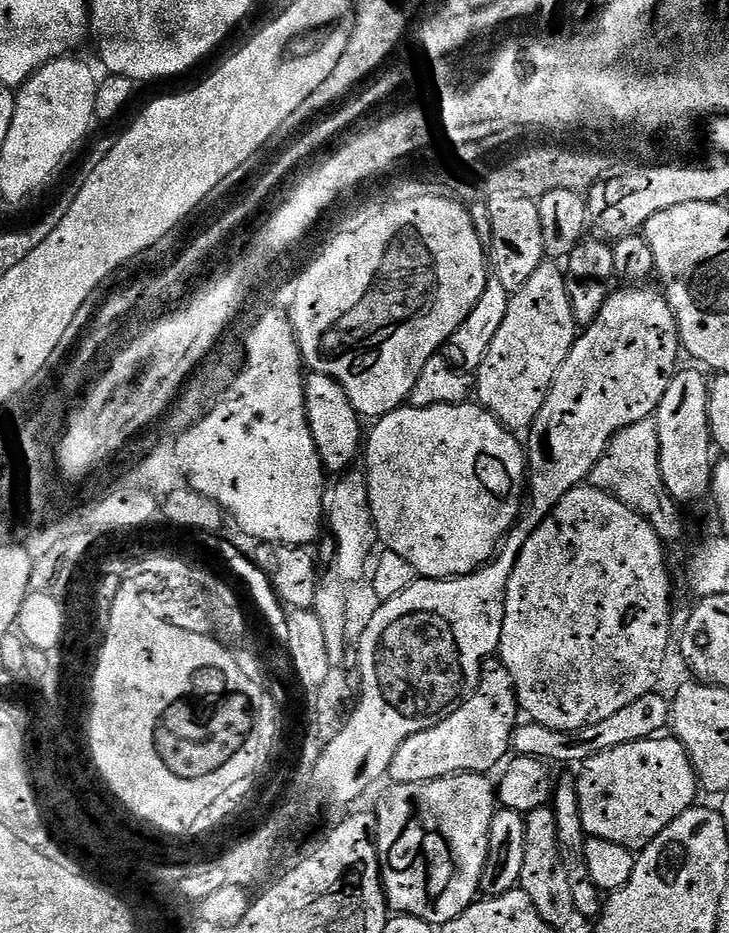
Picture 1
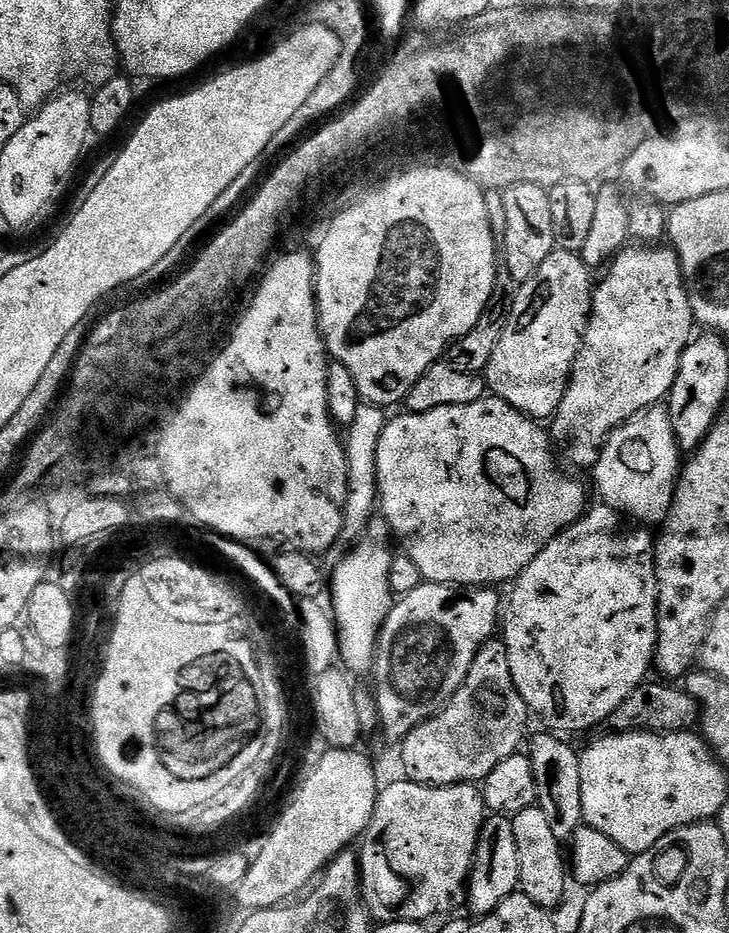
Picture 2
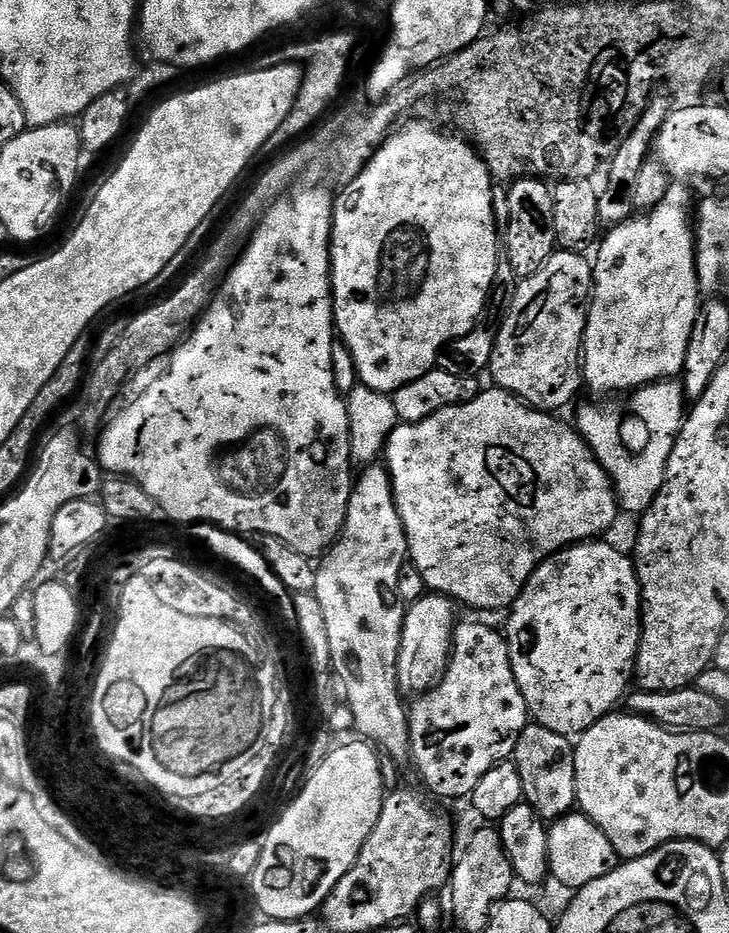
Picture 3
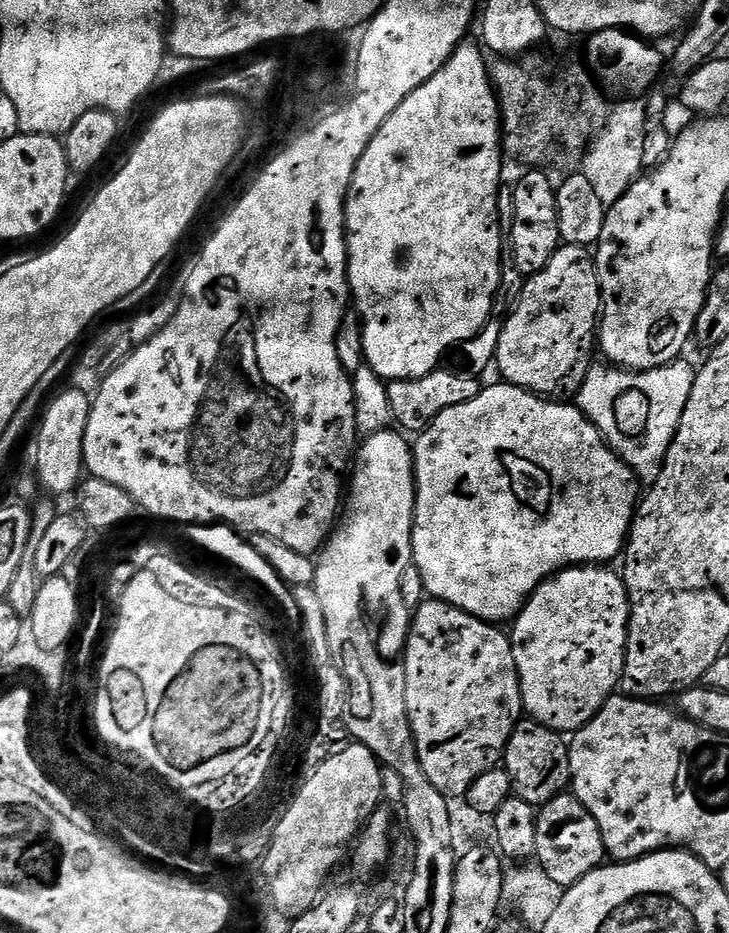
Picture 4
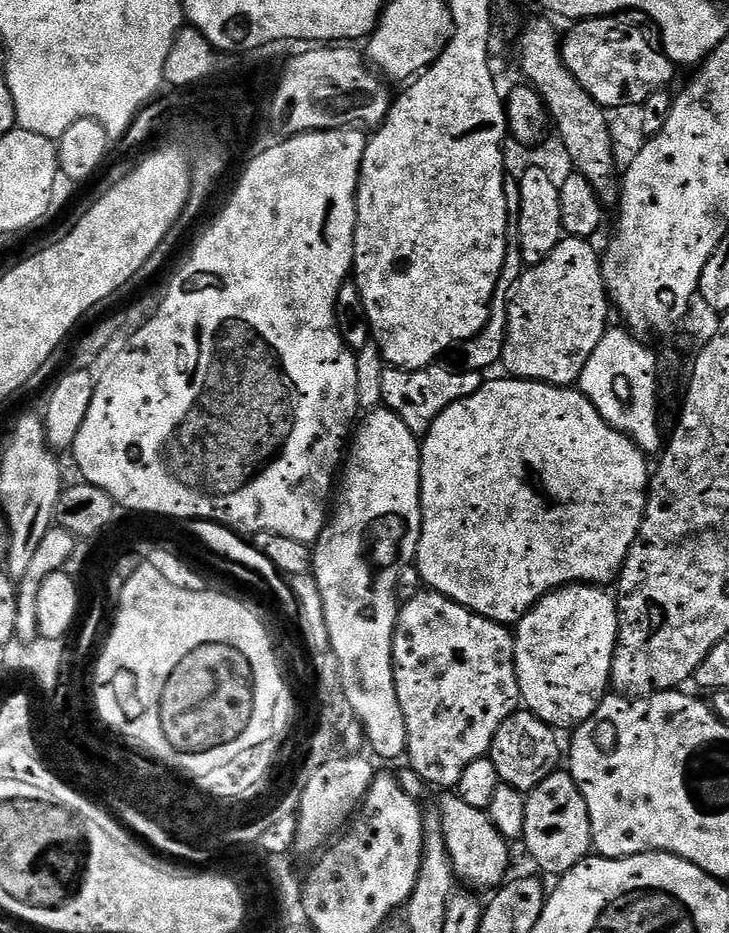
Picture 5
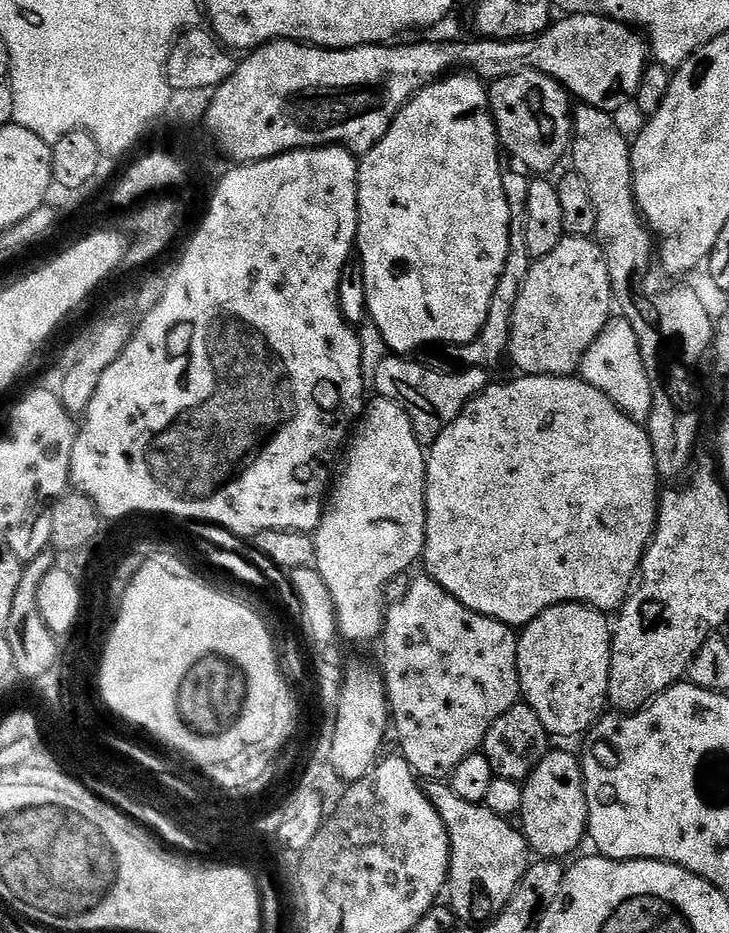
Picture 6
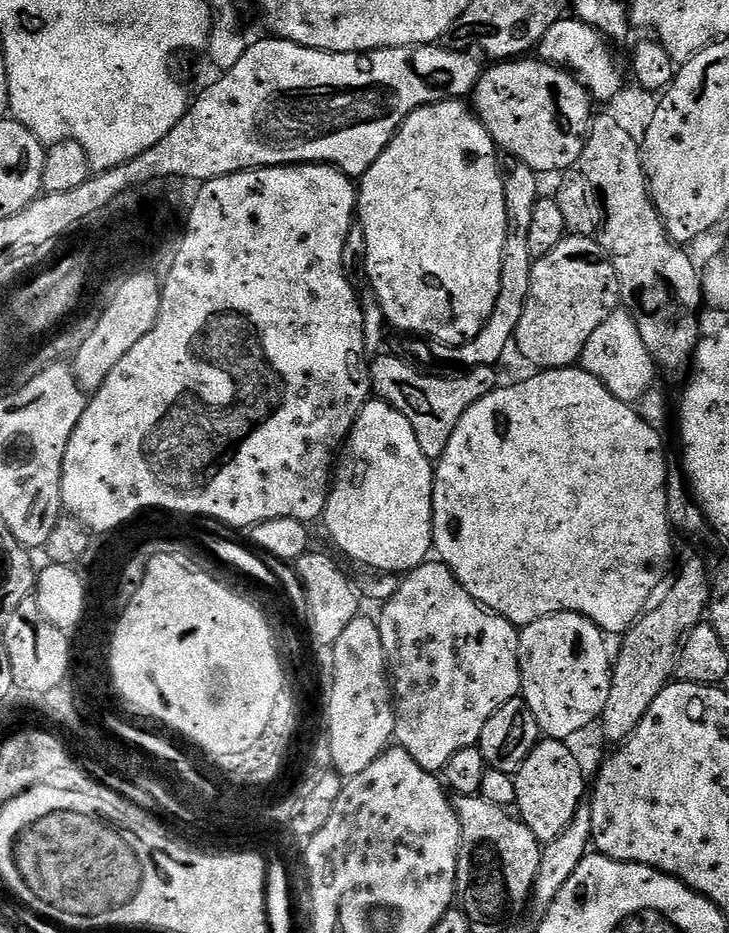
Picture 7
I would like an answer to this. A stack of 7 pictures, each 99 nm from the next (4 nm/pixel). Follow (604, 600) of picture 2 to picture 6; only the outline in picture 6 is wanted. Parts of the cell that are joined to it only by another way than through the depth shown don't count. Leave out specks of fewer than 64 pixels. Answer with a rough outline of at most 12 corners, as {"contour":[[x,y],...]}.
{"contour":[[588,604],[523,625],[520,695],[549,737],[605,711],[613,631]]}

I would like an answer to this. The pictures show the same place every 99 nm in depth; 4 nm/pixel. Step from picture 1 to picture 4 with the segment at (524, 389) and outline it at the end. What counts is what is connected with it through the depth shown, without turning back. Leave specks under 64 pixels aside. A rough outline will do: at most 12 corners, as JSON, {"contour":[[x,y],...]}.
{"contour":[[564,244],[527,277],[495,371],[579,392],[598,348],[596,261]]}

